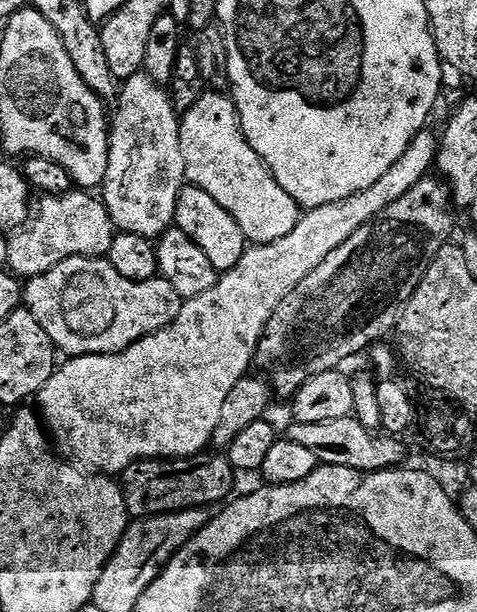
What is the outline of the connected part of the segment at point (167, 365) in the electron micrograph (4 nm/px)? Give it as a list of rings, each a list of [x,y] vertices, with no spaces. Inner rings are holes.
[[[430,129],[422,130],[408,145],[408,149],[404,149],[400,161],[396,161],[396,165],[392,165],[392,169],[388,169],[388,173],[384,173],[384,177],[380,177],[380,181],[376,181],[376,185],[372,185],[372,189],[364,189],[360,193],[356,193],[344,201],[336,201],[332,205],[311,207],[299,218],[296,229],[292,229],[292,233],[288,233],[271,243],[247,246],[246,251],[235,267],[231,271],[221,272],[218,276],[218,283],[212,285],[212,289],[208,289],[208,293],[200,293],[195,299],[185,300],[176,321],[169,323],[164,329],[136,341],[131,347],[126,347],[123,351],[102,353],[106,355],[78,355],[75,359],[68,360],[67,363],[65,360],[55,370],[53,377],[48,381],[48,385],[44,385],[44,389],[39,391],[36,396],[37,402],[42,402],[40,415],[45,426],[51,432],[53,432],[52,430],[70,431],[70,447],[79,455],[77,458],[91,463],[91,465],[88,464],[91,468],[102,473],[114,473],[110,471],[125,473],[131,465],[140,462],[141,459],[184,459],[187,455],[197,455],[205,452],[211,446],[216,433],[216,425],[220,425],[220,413],[224,410],[224,403],[228,401],[228,393],[232,393],[232,389],[236,389],[238,382],[247,378],[249,371],[246,370],[249,369],[254,354],[256,356],[259,354],[262,335],[265,334],[266,327],[270,324],[270,318],[278,310],[280,301],[284,301],[284,297],[288,297],[288,293],[292,293],[292,289],[296,289],[296,285],[300,281],[304,281],[304,277],[308,277],[308,273],[312,273],[312,269],[316,269],[316,265],[320,265],[320,261],[324,261],[324,257],[328,257],[328,253],[332,253],[332,249],[340,249],[340,245],[344,245],[344,241],[348,241],[348,237],[352,237],[352,233],[356,233],[360,228],[367,227],[370,223],[375,222],[381,216],[378,214],[385,207],[393,209],[396,201],[400,201],[400,197],[404,197],[404,193],[408,193],[408,189],[412,189],[412,185],[416,185],[421,179],[427,178],[435,166],[439,142],[439,136],[437,134],[433,135]]]

